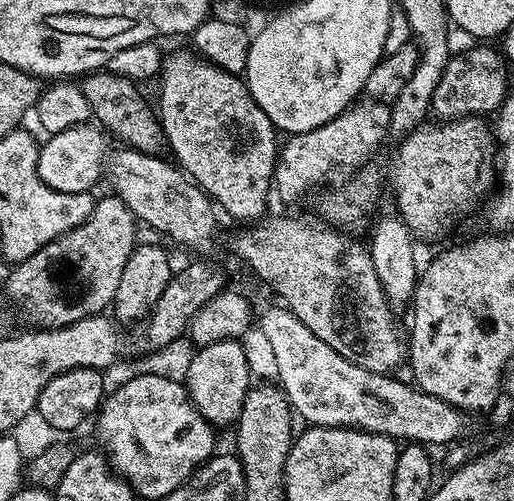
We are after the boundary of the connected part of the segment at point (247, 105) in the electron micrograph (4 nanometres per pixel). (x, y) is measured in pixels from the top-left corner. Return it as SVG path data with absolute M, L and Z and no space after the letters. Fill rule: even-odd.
M190 49L187 50L179 50L169 56L167 54L162 59L157 117L163 128L166 145L171 145L179 169L207 193L222 213L224 210L229 217L236 218L239 224L254 224L268 213L267 193L270 195L273 190L277 131L269 116L265 116L265 112L261 112L253 100L246 81L240 75L225 72Z

